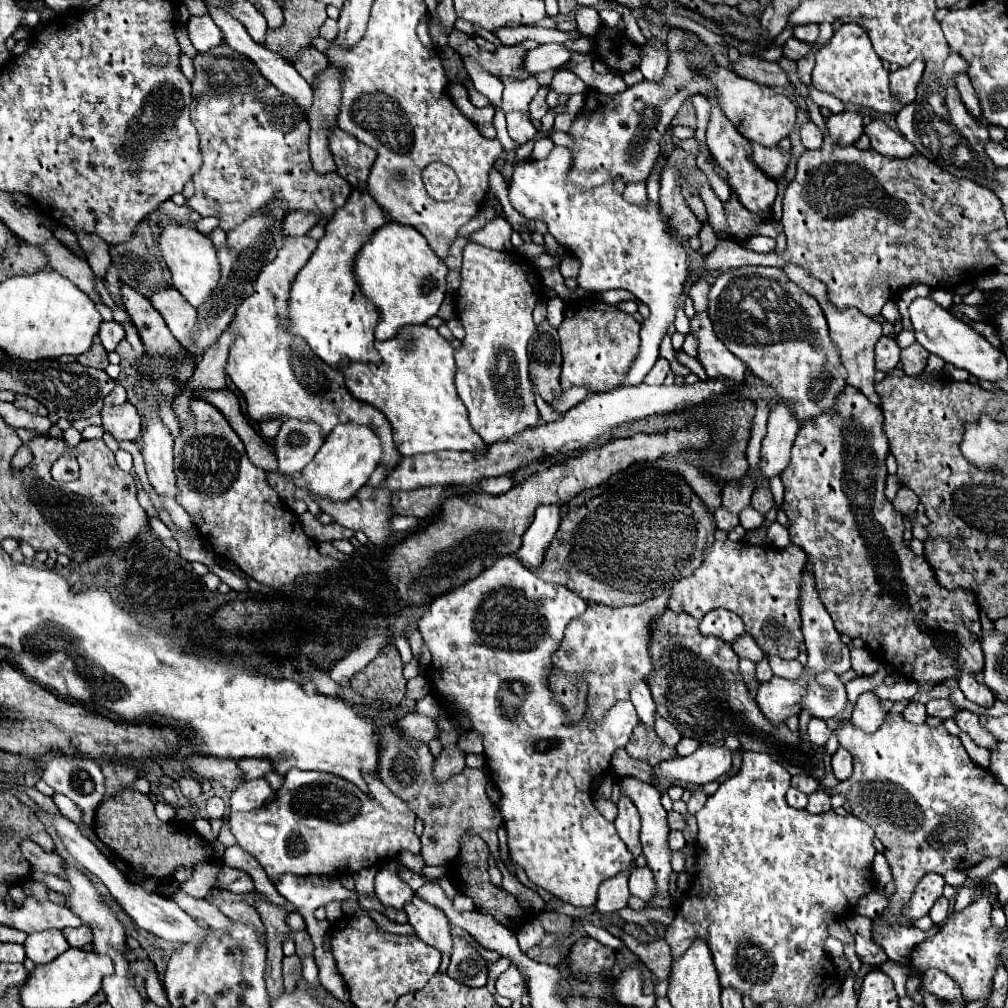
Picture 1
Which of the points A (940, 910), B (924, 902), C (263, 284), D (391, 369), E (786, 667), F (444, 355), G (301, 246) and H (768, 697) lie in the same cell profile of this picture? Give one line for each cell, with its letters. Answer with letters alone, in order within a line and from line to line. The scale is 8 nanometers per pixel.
A
B
C G
D F
E
H

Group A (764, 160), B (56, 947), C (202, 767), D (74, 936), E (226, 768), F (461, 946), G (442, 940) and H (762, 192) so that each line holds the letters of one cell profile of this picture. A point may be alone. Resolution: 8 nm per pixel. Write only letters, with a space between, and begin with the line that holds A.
A
B
C E
D
F
G
H

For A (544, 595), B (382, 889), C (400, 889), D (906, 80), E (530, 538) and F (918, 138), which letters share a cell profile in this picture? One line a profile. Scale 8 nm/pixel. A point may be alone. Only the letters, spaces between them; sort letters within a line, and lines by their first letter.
A
B C
D
E
F

